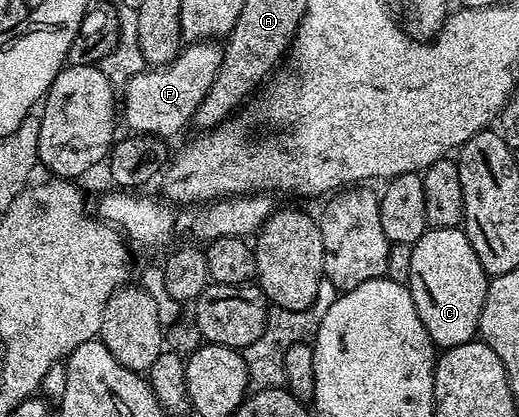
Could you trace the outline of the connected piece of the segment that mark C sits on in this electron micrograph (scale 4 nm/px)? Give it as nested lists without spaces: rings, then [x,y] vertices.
[[[428,228],[427,232],[421,235],[421,239],[417,239],[417,243],[411,246],[409,279],[406,286],[411,290],[417,315],[421,315],[421,323],[425,323],[425,331],[429,331],[432,341],[440,350],[452,349],[461,343],[476,340],[488,280],[489,274],[481,267],[481,259],[477,259],[477,251],[473,251],[467,234],[462,228]]]

